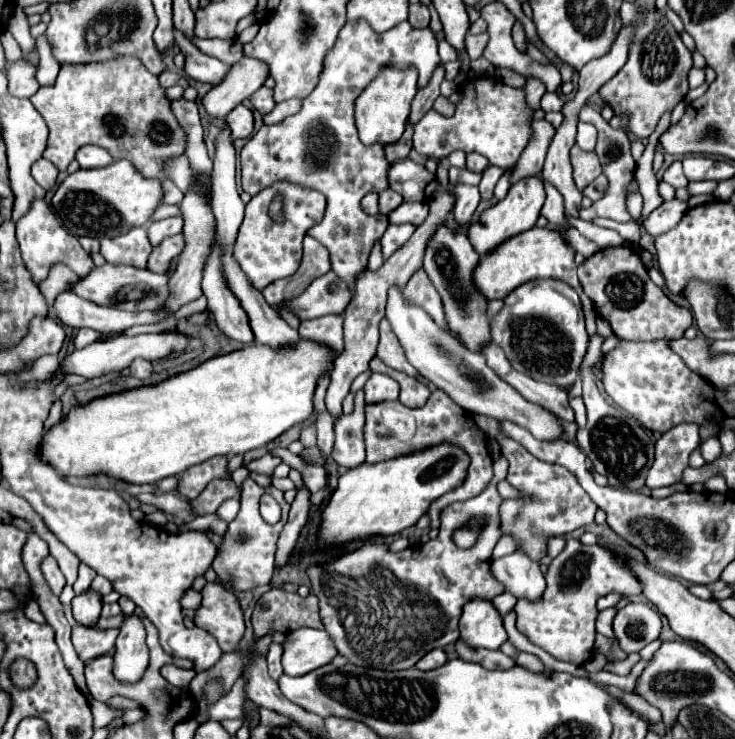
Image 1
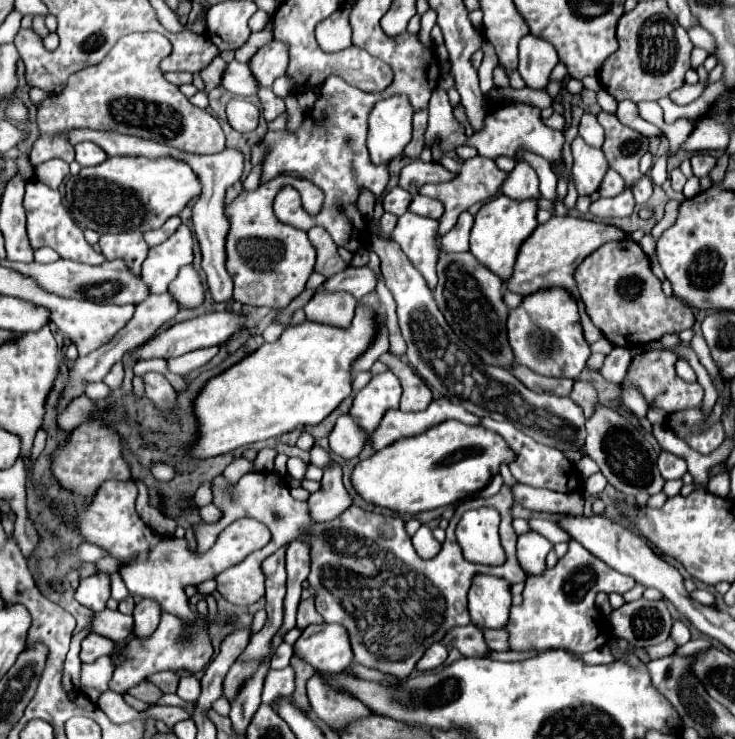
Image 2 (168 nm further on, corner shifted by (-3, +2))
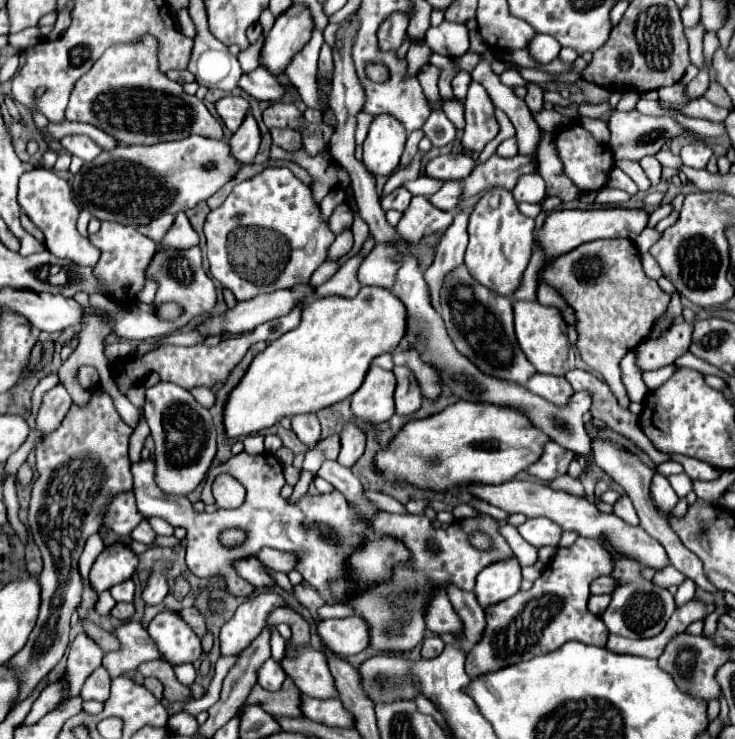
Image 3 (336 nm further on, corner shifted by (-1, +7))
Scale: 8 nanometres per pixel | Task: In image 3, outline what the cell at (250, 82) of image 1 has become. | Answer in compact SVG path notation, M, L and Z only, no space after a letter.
M293 4L275 20L271 32L267 34L267 40L261 48L263 66L273 76L283 72L293 56L301 52L303 46L309 42L311 32L313 20L309 8L303 4Z

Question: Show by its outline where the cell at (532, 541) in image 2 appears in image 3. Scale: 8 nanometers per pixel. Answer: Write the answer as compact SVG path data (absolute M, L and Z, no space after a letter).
M527 520L525 524L517 526L517 532L535 548L543 548L543 546L557 546L561 532L559 528L551 522L551 520Z

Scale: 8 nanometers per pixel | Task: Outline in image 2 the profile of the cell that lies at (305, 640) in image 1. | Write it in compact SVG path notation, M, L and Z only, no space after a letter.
M335 623L307 625L293 649L297 657L321 673L339 673L353 661L347 629Z

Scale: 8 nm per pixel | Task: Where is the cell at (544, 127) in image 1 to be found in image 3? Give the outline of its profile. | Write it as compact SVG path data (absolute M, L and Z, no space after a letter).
M531 172L531 174L523 174L519 176L515 188L511 190L517 202L531 202L537 204L545 198L545 182L541 178L539 172Z

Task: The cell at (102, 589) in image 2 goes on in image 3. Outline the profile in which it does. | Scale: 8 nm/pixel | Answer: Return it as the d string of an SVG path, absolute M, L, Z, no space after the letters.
M113 544L97 556L97 560L89 572L91 588L97 594L101 594L101 592L109 590L111 586L131 578L135 568L137 568L137 556L123 544Z

